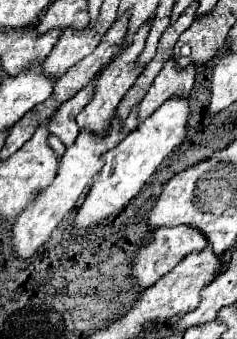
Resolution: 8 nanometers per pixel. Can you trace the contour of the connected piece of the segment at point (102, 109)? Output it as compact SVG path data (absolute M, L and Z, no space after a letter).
M147 22L145 26L141 26L141 30L137 30L137 34L135 34L131 46L127 46L127 48L101 72L99 80L95 82L95 96L93 96L93 100L91 100L91 102L79 112L79 116L77 116L77 126L79 126L79 128L85 128L85 130L93 132L95 136L103 136L103 134L105 134L107 126L111 124L111 120L113 120L113 116L115 116L117 104L121 102L121 98L125 96L125 92L133 86L133 82L137 80L137 76L139 76L141 70L143 70L143 68L139 68L139 66L135 64L135 60L137 60L137 56L141 54L143 46L145 46L145 38L147 38L147 34L149 34L149 28L151 28L151 22Z

